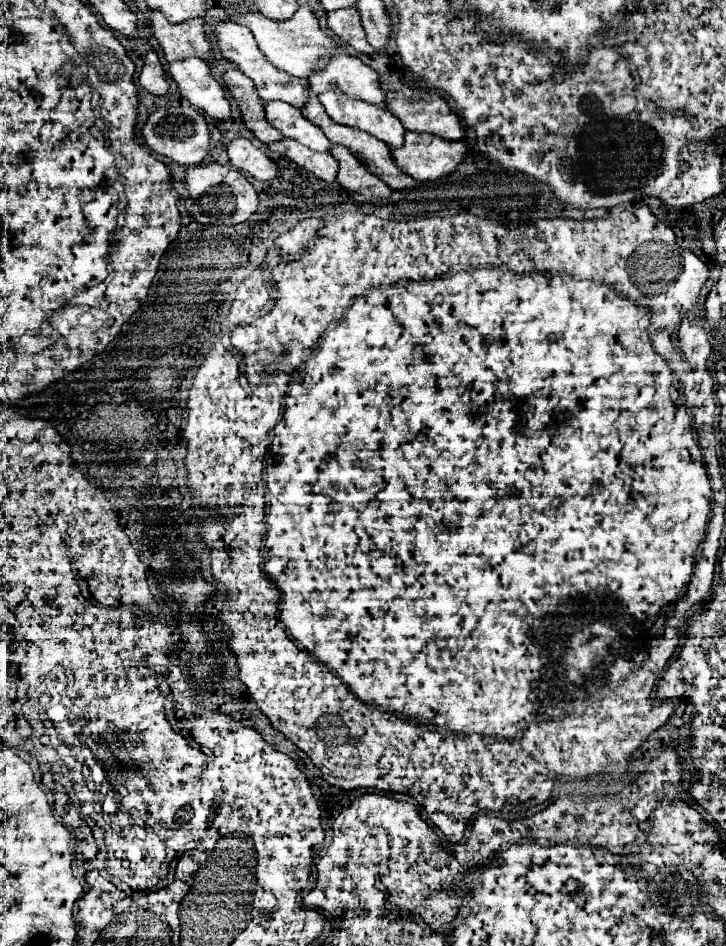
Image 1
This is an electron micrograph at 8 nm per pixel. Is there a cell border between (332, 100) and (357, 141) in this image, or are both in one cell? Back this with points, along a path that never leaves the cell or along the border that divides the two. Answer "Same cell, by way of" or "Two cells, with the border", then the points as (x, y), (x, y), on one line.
Two cells, with the border (318, 96), (318, 100), (325, 108), (327, 115), (335, 123), (360, 129), (385, 143)

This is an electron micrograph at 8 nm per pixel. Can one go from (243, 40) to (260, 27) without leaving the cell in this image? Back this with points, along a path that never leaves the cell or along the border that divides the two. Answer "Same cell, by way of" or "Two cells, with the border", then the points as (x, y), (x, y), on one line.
Two cells, with the border (232, 20), (251, 30), (262, 54), (265, 54), (266, 58), (275, 67), (281, 68), (289, 73), (289, 75), (294, 75), (295, 77), (309, 78)

